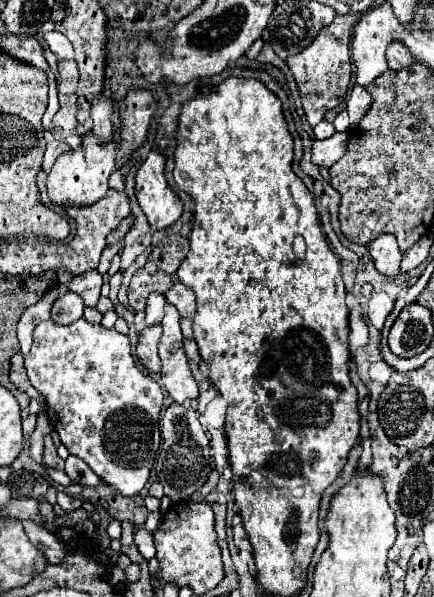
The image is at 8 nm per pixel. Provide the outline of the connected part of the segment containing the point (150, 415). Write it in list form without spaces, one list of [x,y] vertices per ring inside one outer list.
[[[83,318],[69,326],[47,320],[35,328],[33,346],[25,356],[25,368],[29,382],[45,396],[49,422],[59,432],[59,438],[69,452],[85,460],[103,482],[115,486],[121,494],[139,494],[147,484],[151,462],[161,440],[159,414],[163,408],[163,392],[157,382],[135,366],[129,338],[115,328],[105,328],[101,324],[93,326]]]

